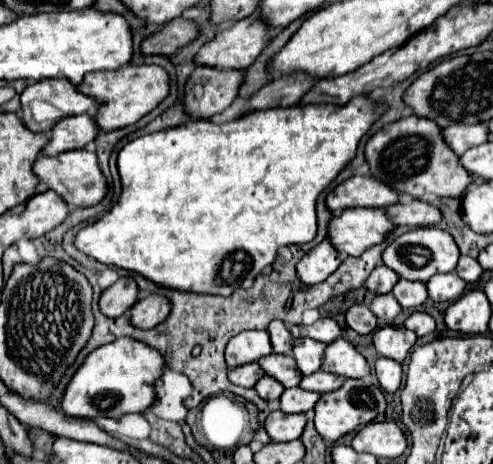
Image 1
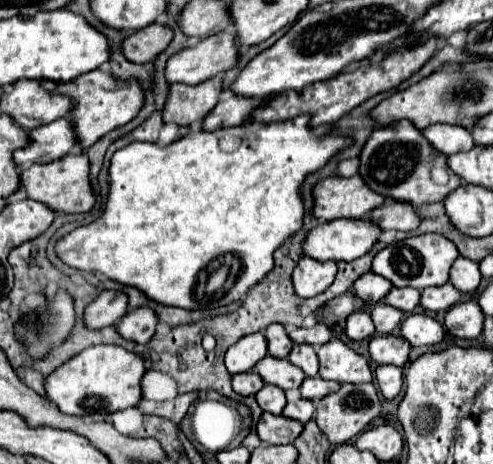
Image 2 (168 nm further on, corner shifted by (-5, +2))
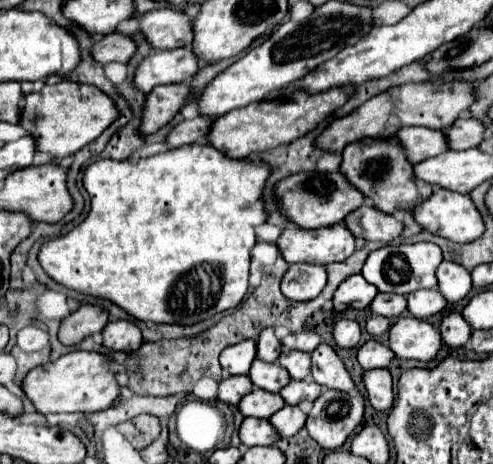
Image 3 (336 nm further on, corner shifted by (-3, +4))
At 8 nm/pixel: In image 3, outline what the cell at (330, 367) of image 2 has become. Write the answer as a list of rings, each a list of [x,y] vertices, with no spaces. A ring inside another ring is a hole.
[[[319,344],[313,350],[311,378],[325,388],[333,388],[341,392],[349,392],[355,388],[345,364],[341,362],[341,358],[335,354],[335,350],[329,344]]]

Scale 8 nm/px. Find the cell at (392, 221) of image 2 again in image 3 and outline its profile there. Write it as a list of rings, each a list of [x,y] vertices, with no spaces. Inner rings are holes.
[[[363,204],[355,212],[347,214],[343,224],[353,236],[363,238],[367,242],[377,240],[377,242],[389,244],[393,242],[393,238],[397,238],[403,232],[403,224],[395,216],[383,214],[369,204]]]

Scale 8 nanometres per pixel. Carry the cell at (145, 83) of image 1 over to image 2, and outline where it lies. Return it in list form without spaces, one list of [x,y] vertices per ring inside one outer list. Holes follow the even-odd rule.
[[[93,70],[89,74],[83,74],[81,78],[75,78],[73,82],[57,84],[57,94],[69,94],[73,100],[73,124],[77,130],[77,140],[83,148],[93,146],[99,138],[103,138],[107,132],[131,122],[141,108],[145,106],[145,90],[137,78],[127,80],[115,80],[111,72]]]

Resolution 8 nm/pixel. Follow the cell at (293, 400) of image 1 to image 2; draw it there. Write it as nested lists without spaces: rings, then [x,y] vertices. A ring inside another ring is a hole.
[[[299,398],[297,402],[289,402],[283,410],[283,416],[287,418],[295,418],[295,420],[301,420],[301,422],[307,422],[315,412],[315,406],[313,402],[305,400],[305,398]]]

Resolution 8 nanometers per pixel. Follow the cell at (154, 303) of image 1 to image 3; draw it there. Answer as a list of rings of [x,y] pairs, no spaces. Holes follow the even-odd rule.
[[[129,320],[109,322],[103,328],[103,346],[113,352],[135,352],[143,344],[141,330]]]

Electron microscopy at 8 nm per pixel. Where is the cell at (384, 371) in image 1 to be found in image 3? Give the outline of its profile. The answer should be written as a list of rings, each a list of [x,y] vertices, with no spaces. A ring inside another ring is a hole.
[[[377,368],[377,370],[367,370],[363,374],[363,384],[367,390],[367,398],[369,404],[379,410],[385,412],[391,408],[393,404],[393,384],[391,384],[391,374],[387,368]]]

